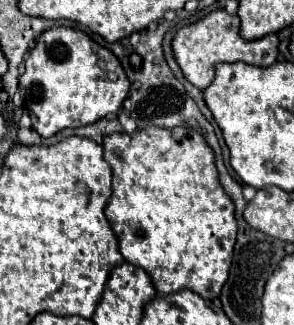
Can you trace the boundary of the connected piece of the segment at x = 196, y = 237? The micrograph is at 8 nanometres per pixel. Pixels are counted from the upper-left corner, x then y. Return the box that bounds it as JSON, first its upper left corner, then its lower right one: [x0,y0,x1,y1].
[102,127,238,299]

